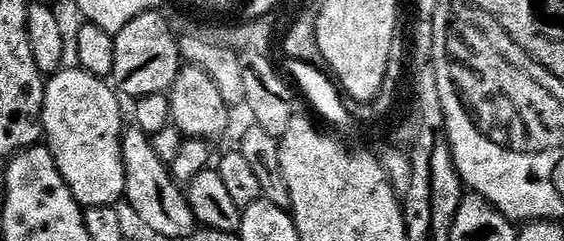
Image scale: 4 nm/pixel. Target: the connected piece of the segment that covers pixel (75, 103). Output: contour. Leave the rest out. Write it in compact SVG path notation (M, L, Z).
M79 68L68 69L61 69L47 79L43 137L58 164L58 172L62 172L81 207L116 206L119 198L121 201L125 197L126 188L120 143L126 129L120 111L121 95L103 78L95 78Z

